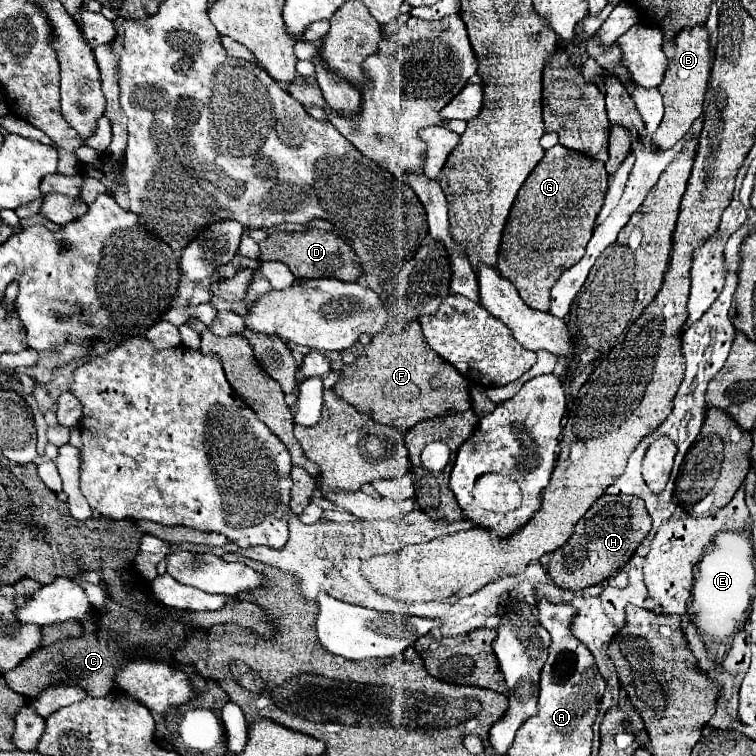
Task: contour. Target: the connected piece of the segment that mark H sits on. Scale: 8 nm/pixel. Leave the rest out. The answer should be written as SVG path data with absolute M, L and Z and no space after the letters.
M604 494L574 526L570 540L556 552L550 552L548 574L558 588L584 590L614 576L622 564L626 564L636 552L638 544L648 536L652 520L646 512L644 500L636 496L610 496Z

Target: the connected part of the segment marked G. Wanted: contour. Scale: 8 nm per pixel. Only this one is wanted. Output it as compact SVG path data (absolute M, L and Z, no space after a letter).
M556 144L546 150L538 168L522 184L504 228L496 268L516 286L530 308L548 312L550 288L564 270L584 256L596 216L604 204L606 182L608 172L600 160Z

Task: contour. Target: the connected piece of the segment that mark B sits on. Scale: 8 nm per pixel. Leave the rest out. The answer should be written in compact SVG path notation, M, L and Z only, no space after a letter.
M706 24L684 28L674 40L664 44L664 54L668 58L668 70L664 74L662 84L658 86L664 98L664 118L652 136L652 144L656 144L658 150L672 148L684 134L690 132L694 120L704 114L704 96L712 68L712 46L706 32Z

